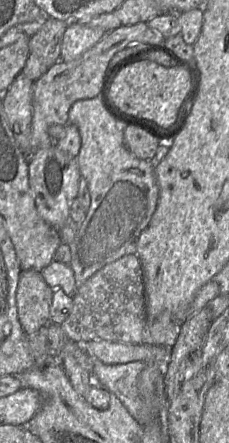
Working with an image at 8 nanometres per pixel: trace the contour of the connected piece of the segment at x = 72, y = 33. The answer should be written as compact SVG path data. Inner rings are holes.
M73 21L68 23L62 38L60 59L72 61L79 58L84 52L93 47L107 32Z

